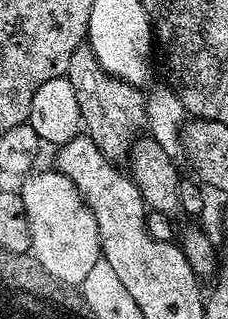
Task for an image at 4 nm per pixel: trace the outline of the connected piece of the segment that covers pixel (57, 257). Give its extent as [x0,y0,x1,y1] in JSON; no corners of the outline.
[19,170,102,286]

